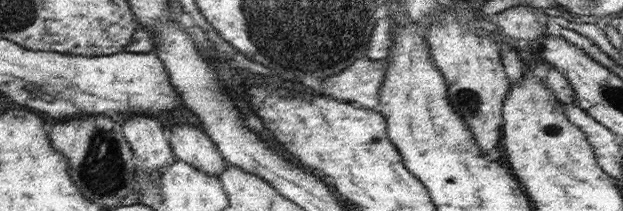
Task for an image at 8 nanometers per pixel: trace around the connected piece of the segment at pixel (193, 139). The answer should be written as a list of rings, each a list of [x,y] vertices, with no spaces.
[[[192,123],[178,124],[167,132],[167,137],[176,159],[214,176],[224,172],[227,164],[204,130],[198,129]]]

